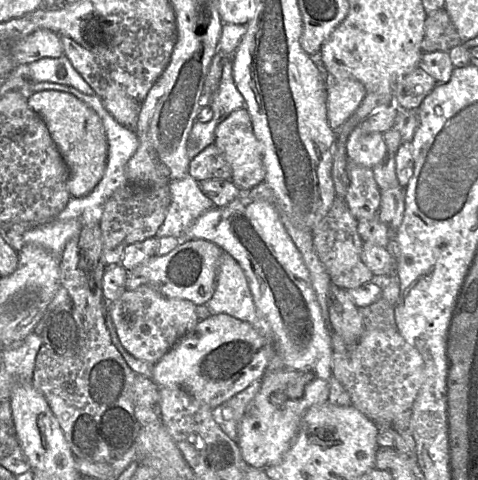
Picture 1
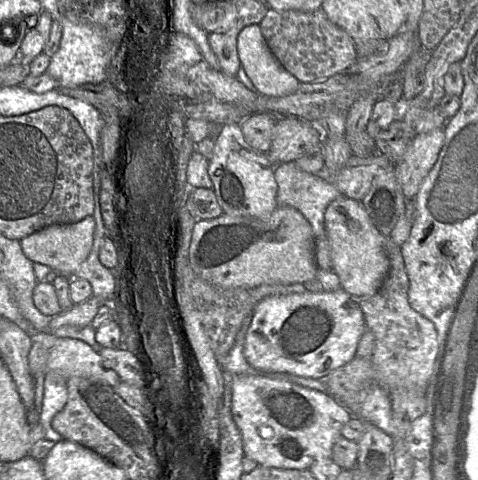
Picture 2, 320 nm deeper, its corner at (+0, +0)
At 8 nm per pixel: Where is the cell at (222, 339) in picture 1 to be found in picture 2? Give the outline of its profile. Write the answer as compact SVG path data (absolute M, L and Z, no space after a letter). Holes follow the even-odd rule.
M342 288L331 292L270 296L253 310L243 353L247 362L259 370L324 378L355 357L365 328L358 299Z

